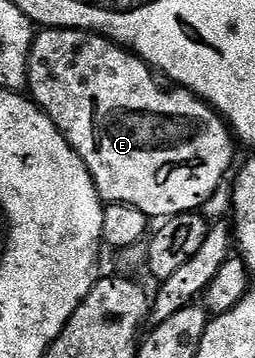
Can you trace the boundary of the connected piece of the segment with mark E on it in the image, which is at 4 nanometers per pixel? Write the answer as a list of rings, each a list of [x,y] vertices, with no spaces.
[[[41,28],[33,36],[32,50],[28,56],[28,83],[27,92],[33,101],[48,114],[49,119],[56,124],[58,131],[74,147],[74,151],[86,163],[90,175],[94,179],[96,189],[100,192],[101,198],[105,202],[117,205],[133,205],[138,207],[149,219],[167,219],[179,213],[190,213],[199,210],[218,191],[220,185],[225,184],[228,168],[232,165],[232,156],[236,153],[237,142],[227,121],[216,112],[212,106],[206,104],[201,97],[195,93],[190,93],[186,89],[172,87],[160,89],[151,79],[152,69],[145,65],[135,53],[124,48],[123,45],[116,44],[98,33],[90,33],[87,29],[49,29]]]

